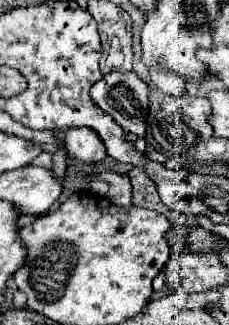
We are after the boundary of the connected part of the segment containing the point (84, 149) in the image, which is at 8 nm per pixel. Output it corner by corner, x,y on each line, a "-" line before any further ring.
70,129
66,131
66,149
70,155
84,163
100,163
106,157
104,143
92,129

